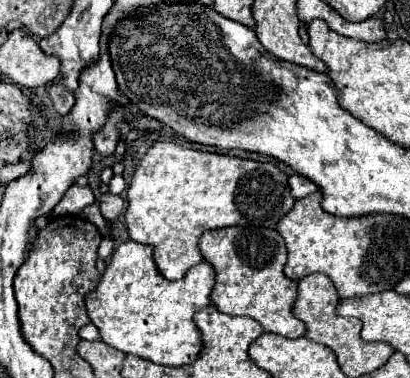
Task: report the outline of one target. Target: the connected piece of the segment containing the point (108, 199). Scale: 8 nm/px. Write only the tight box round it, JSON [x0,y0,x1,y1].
[99,193,125,221]

